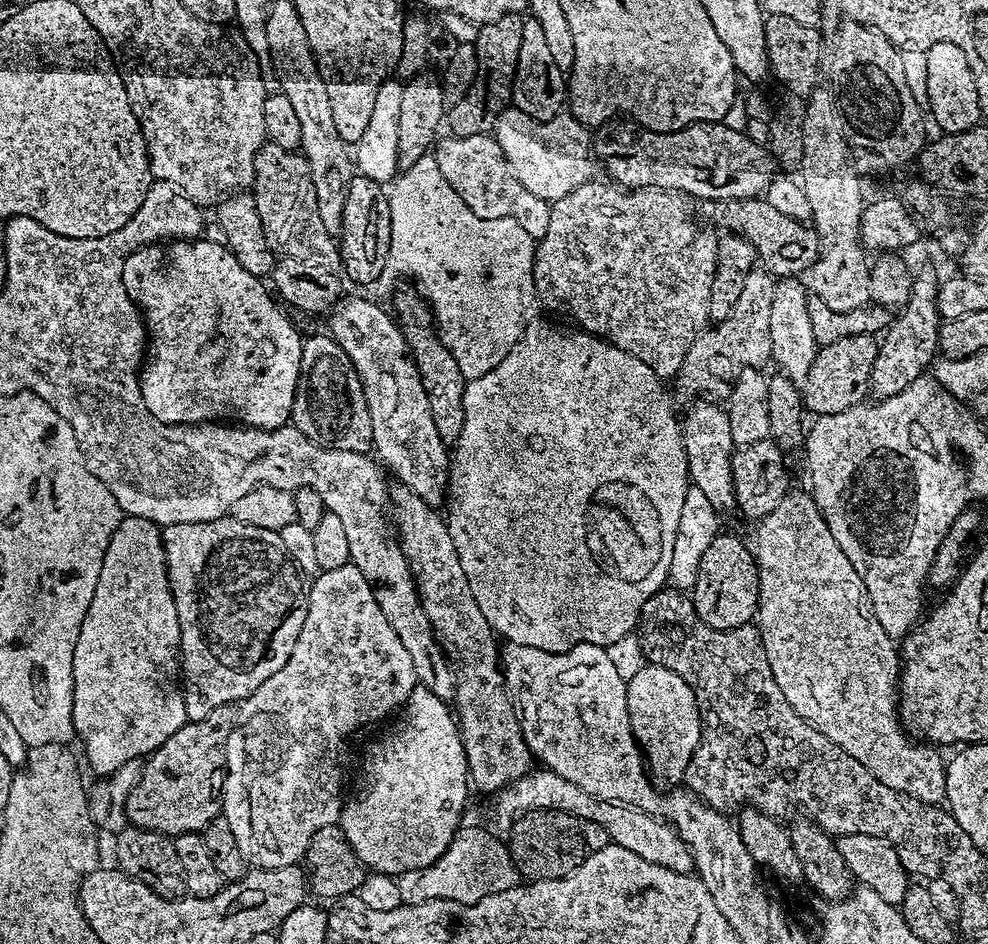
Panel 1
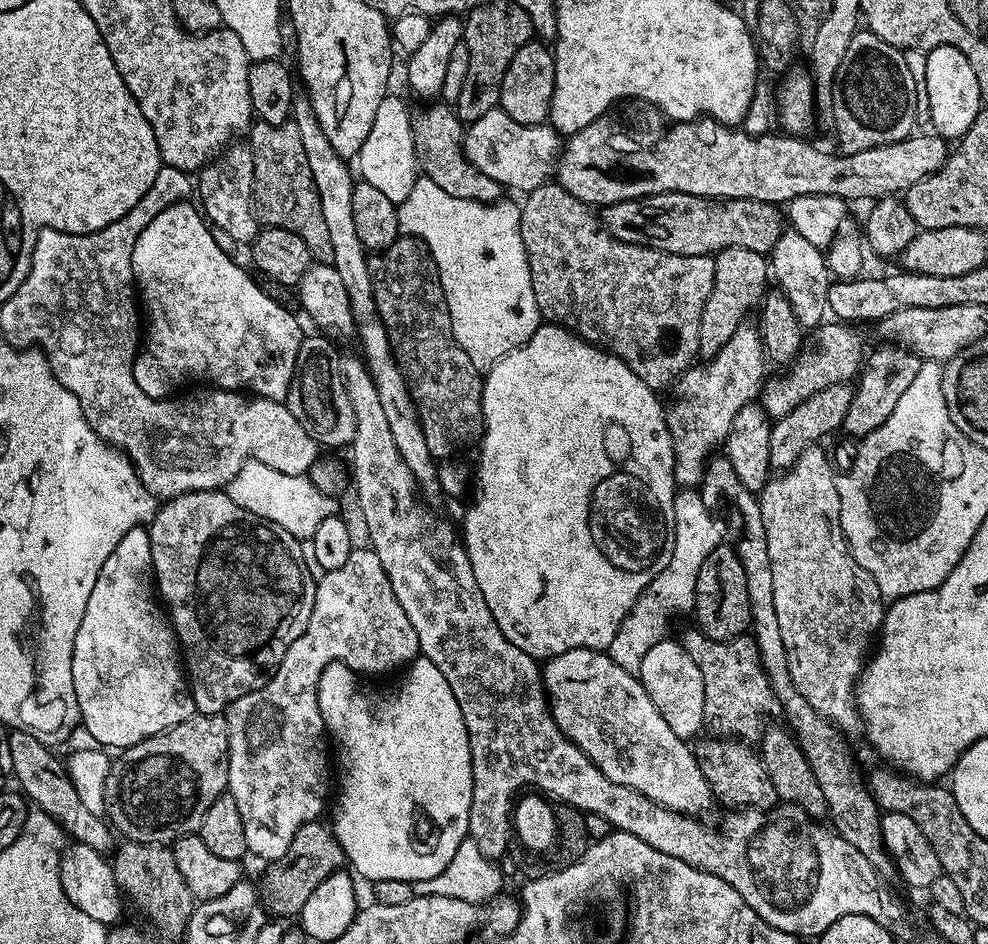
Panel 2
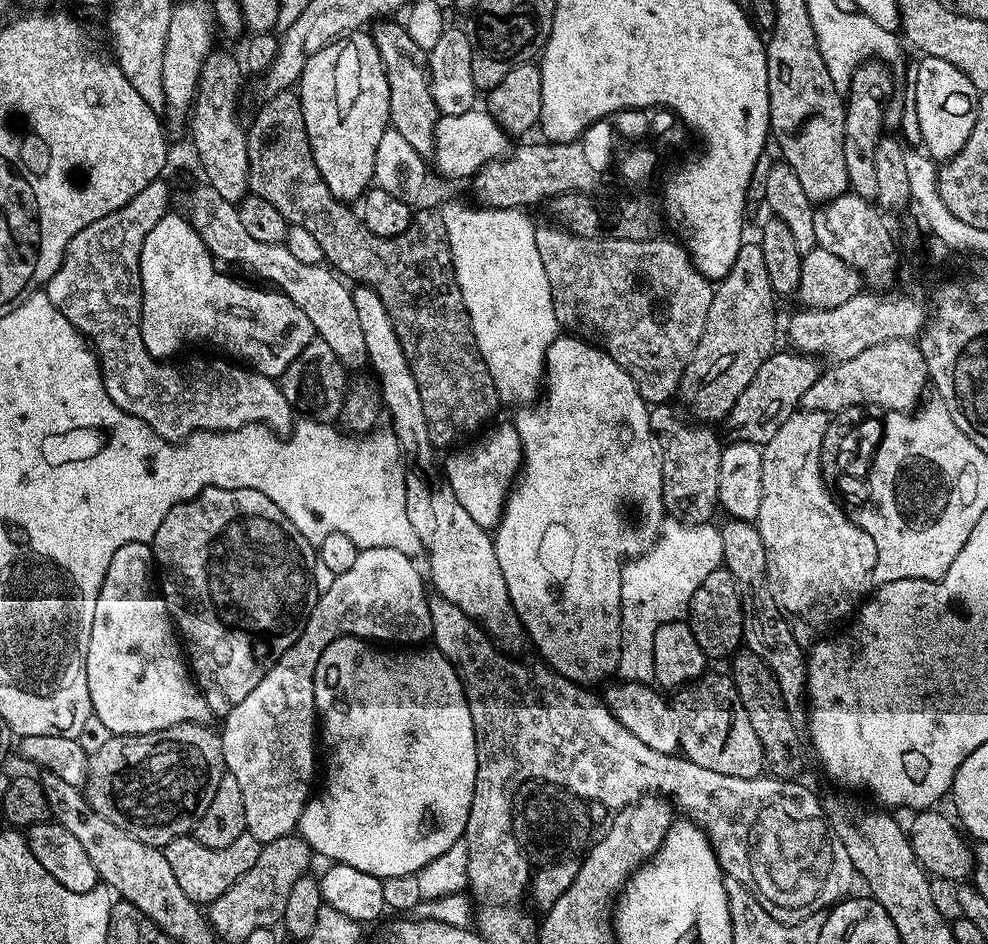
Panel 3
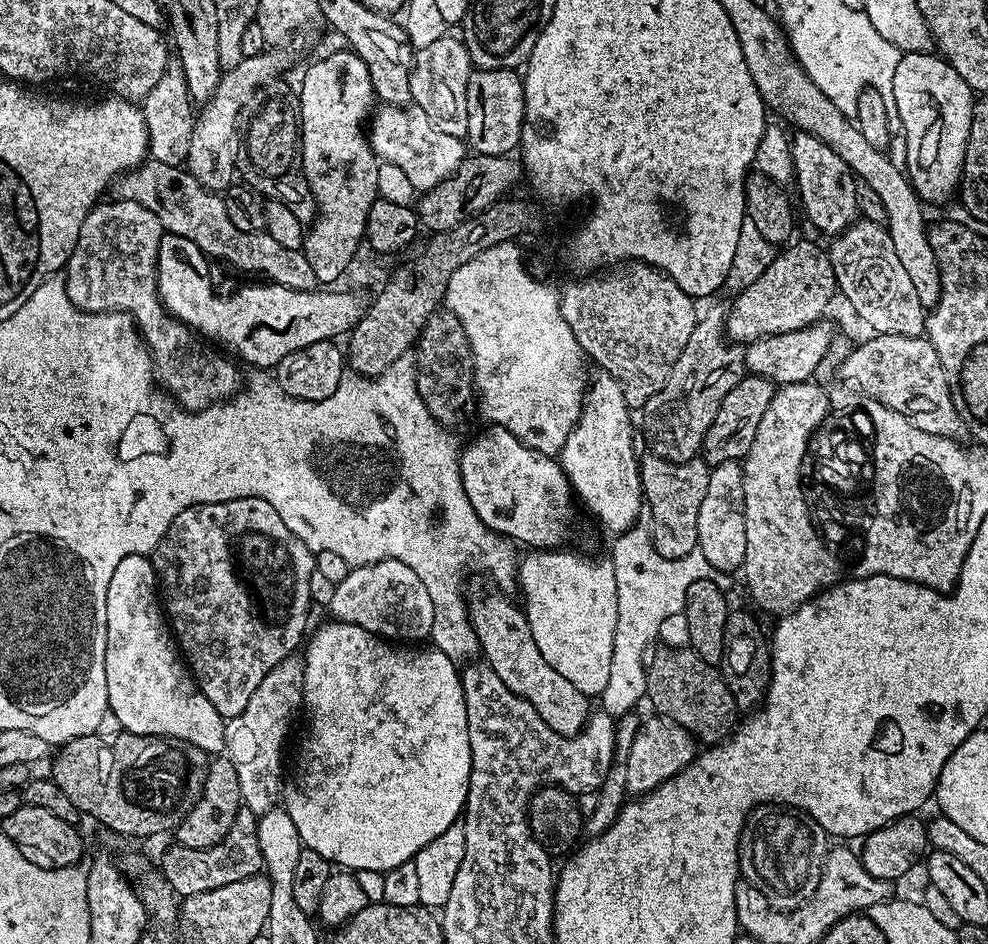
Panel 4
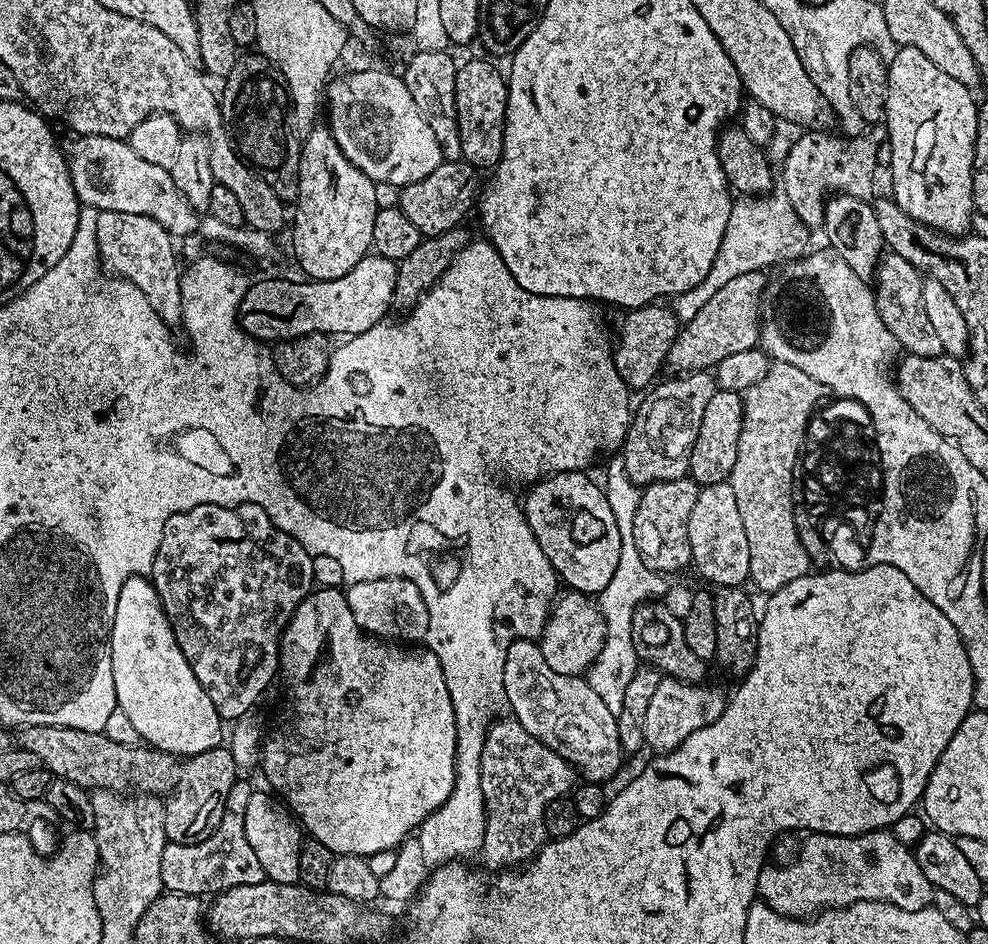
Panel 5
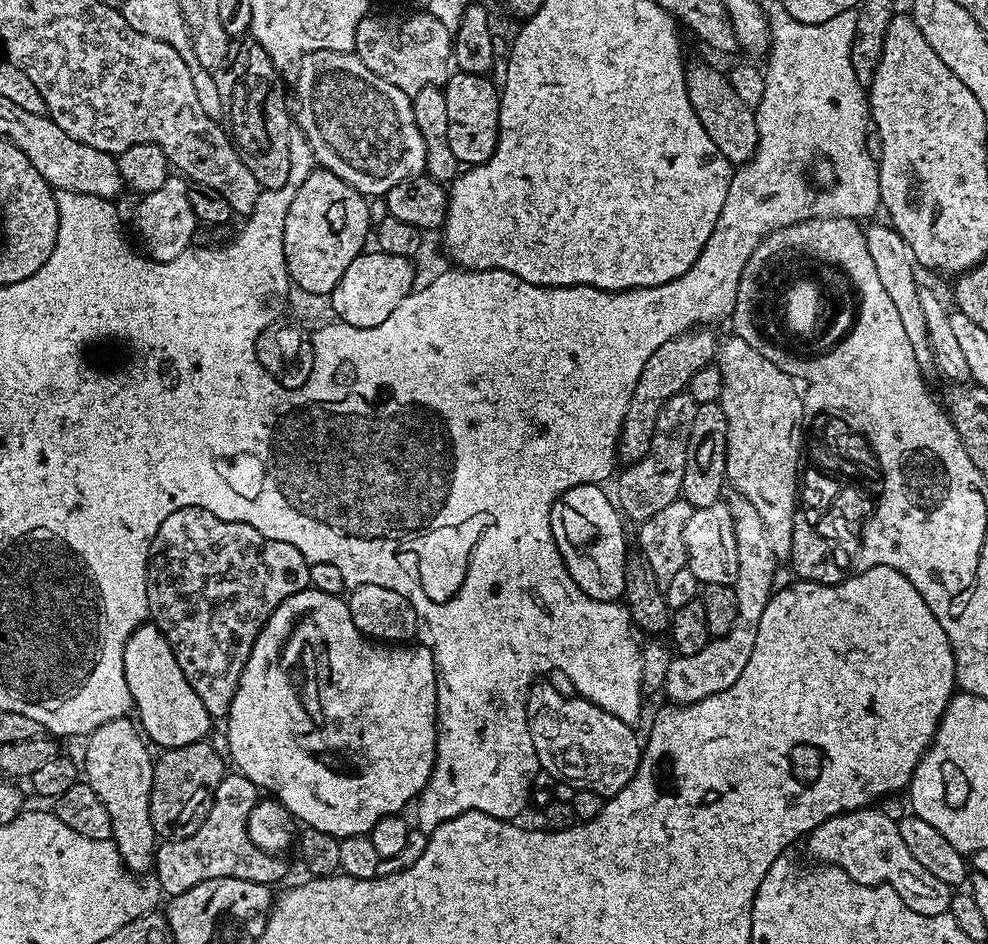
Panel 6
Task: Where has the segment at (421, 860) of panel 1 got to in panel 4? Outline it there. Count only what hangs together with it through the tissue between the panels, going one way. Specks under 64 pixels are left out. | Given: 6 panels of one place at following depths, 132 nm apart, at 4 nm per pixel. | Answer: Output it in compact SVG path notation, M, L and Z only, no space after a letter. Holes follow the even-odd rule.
M333 619L331 623L322 625L316 633L313 631L307 637L306 647L303 649L303 652L305 651L304 660L302 656L303 707L306 712L308 708L308 737L300 748L300 757L297 758L296 765L290 768L290 775L284 781L282 807L297 827L303 847L318 850L318 854L322 854L322 858L326 858L329 864L351 870L353 873L362 870L385 873L394 870L394 866L415 861L418 850L422 850L422 846L434 842L438 834L446 834L446 830L450 830L450 826L461 819L464 806L468 802L472 747L466 714L466 698L460 681L461 669L453 657L448 656L438 647L401 646L399 643L373 636L362 626L347 624L338 619Z

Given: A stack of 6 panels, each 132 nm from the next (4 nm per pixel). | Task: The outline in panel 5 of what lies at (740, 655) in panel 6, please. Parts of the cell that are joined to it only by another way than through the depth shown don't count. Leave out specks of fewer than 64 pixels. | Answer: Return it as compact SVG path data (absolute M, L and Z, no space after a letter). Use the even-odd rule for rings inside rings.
M664 676L658 683L658 690L646 705L646 718L642 721L645 732L645 745L656 754L673 752L694 730L702 730L702 726L710 726L722 714L726 703L726 692L715 688L709 682L685 682L675 680L673 676Z

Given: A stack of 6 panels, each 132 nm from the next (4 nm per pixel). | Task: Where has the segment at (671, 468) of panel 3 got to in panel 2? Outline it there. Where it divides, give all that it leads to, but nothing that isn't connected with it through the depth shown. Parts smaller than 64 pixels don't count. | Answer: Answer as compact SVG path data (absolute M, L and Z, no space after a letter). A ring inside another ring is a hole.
M751 323L740 324L730 340L716 352L711 359L698 362L688 368L687 371L675 381L676 400L666 408L668 426L672 430L672 441L676 443L676 483L681 489L696 488L703 485L704 472L708 470L708 461L713 458L717 451L716 447L723 445L730 434L730 426L734 426L734 418L742 406L753 403L761 395L763 383L766 379L766 366L768 359L764 348L763 337L760 330ZM687 400L722 400L722 405L716 406L712 410L710 403L703 405L696 402L694 404Z

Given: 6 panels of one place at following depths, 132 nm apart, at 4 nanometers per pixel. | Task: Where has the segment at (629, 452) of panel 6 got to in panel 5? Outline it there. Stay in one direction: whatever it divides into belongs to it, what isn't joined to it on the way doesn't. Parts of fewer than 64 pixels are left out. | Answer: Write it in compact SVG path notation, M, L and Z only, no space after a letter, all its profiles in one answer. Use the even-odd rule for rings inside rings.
M764 272L738 274L714 294L694 318L683 321L668 351L667 371L672 374L706 372L714 370L722 358L750 350L760 343L760 319L766 276Z

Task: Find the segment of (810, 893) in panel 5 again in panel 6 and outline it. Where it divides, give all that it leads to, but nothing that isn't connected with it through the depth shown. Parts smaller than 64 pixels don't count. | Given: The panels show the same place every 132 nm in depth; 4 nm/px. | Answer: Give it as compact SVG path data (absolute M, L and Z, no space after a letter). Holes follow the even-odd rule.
M869 806L826 818L826 822L819 824L806 837L808 852L816 859L813 861L824 866L838 867L859 884L889 884L900 901L918 914L933 916L948 911L953 889L941 879L934 878L906 850L897 821L878 809Z

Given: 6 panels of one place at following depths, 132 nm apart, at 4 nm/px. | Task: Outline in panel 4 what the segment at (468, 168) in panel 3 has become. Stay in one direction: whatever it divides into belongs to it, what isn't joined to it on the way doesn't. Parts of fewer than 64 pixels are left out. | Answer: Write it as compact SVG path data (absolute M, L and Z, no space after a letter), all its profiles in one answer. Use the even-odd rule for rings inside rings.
M381 103L375 109L374 115L367 125L366 135L368 143L371 144L372 150L376 153L377 157L383 163L402 166L402 171L406 173L406 178L410 178L410 182L418 190L427 190L438 186L448 176L455 175L460 164L463 163L466 157L465 141L458 136L442 134L442 130L438 130L434 126L434 122L430 122L430 118L426 118L426 110L415 106Z

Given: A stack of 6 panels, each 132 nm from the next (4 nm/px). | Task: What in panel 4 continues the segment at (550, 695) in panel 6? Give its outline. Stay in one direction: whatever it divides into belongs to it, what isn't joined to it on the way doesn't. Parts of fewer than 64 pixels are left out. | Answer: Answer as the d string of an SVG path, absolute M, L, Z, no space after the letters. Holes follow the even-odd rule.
M484 588L469 591L466 596L468 605L468 618L472 622L472 629L476 632L476 642L479 651L484 651L483 659L514 690L514 694L524 696L534 710L554 730L563 736L574 736L581 732L590 719L589 697L577 690L574 685L538 651L534 642L534 634L530 634L528 617L524 615L521 605L512 600L507 600L505 593L500 590L487 592Z

